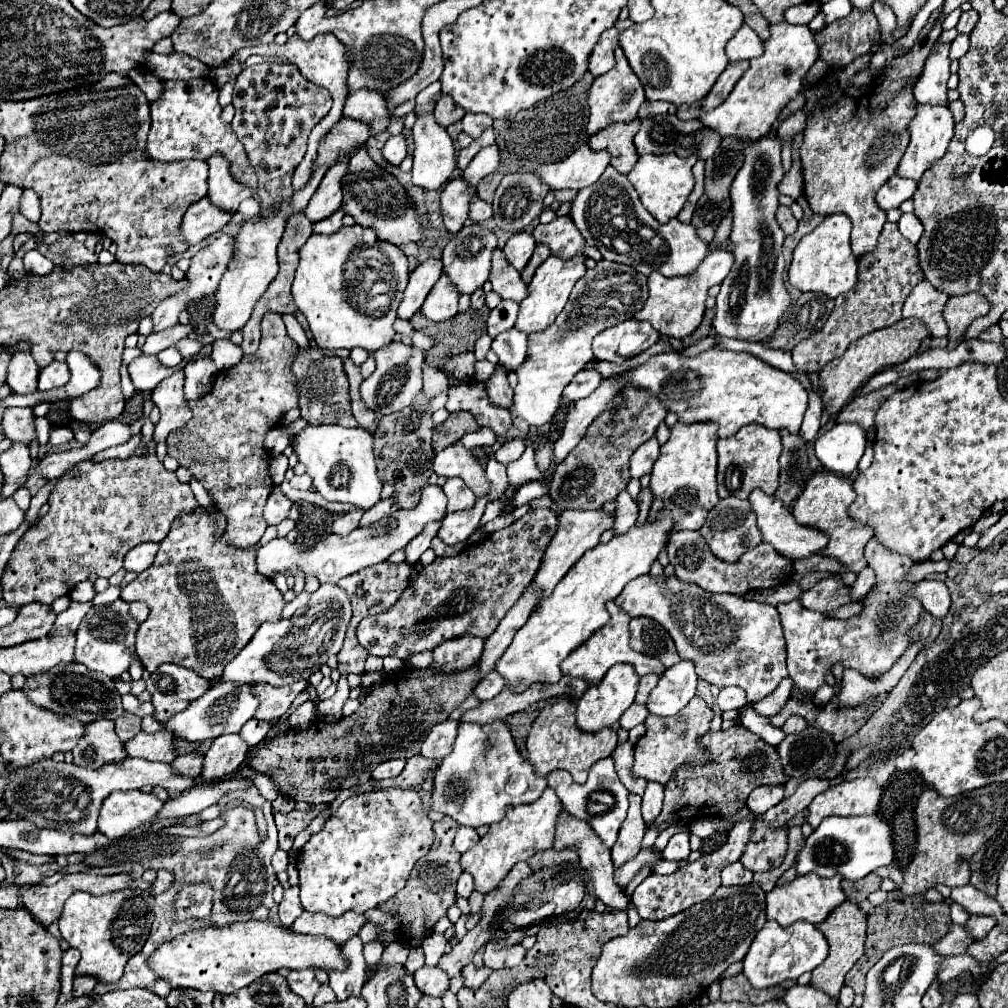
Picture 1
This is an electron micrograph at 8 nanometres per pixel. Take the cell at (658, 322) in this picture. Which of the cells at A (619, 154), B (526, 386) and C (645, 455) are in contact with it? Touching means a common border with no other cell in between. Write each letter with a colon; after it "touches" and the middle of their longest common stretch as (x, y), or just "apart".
A: apart
B: touches (646, 298)
C: apart

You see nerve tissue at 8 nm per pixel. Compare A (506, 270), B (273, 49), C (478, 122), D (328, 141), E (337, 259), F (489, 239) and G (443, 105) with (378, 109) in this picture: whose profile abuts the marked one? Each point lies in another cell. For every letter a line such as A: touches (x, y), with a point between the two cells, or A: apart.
A: apart
B: touches (343, 103)
C: apart
D: touches (361, 121)
E: apart
F: apart
G: apart

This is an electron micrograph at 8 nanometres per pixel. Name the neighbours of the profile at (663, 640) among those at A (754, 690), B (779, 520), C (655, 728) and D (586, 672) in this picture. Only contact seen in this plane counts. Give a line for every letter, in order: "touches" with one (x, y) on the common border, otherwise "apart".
A: touches (664, 629)
B: apart
C: apart
D: touches (641, 651)

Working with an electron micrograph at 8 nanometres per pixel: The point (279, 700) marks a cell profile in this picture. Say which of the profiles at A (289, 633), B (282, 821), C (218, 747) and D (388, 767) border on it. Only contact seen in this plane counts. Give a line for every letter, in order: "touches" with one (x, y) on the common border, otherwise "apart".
A: touches (277, 687)
B: apart
C: apart
D: apart

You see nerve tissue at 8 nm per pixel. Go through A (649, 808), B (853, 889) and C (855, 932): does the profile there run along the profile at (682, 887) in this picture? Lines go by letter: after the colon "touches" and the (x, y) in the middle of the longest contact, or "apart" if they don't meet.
A: apart
B: apart
C: apart

